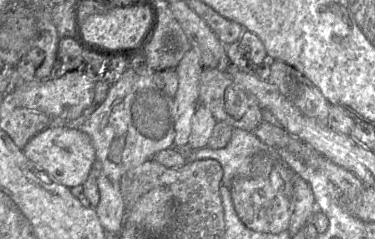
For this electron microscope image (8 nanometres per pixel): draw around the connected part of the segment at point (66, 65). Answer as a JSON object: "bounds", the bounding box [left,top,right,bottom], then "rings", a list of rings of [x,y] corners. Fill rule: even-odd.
{"bounds":[50,37,112,78],"rings":[[[61,37],[50,78],[59,78],[68,71],[83,69],[91,74],[106,74],[112,58],[83,48],[74,37]]]}

